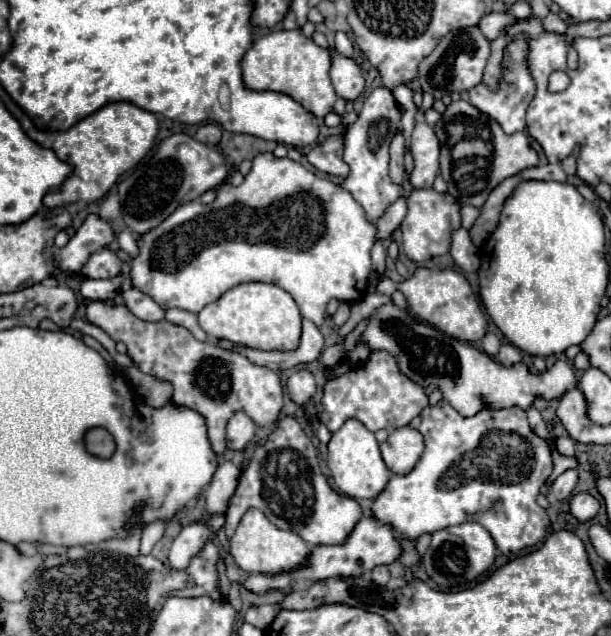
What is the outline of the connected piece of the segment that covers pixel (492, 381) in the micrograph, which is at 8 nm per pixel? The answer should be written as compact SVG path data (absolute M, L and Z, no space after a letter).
M393 303L379 307L373 315L369 315L369 319L371 323L359 339L369 343L371 349L387 349L391 355L395 355L405 375L423 387L441 389L443 399L467 417L481 411L483 405L491 405L493 409L519 405L527 409L535 397L559 401L567 391L577 389L579 385L575 369L567 357L557 359L555 365L543 373L531 373L525 363L505 367L469 343L447 337L427 323L413 323L409 315Z

